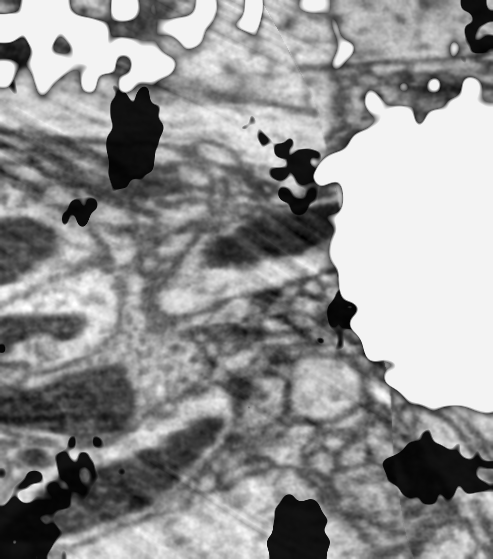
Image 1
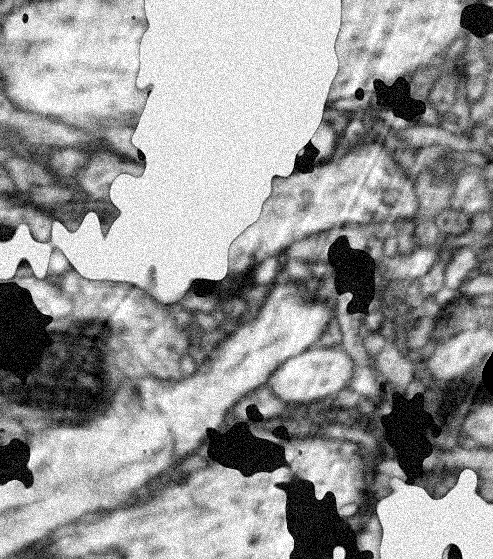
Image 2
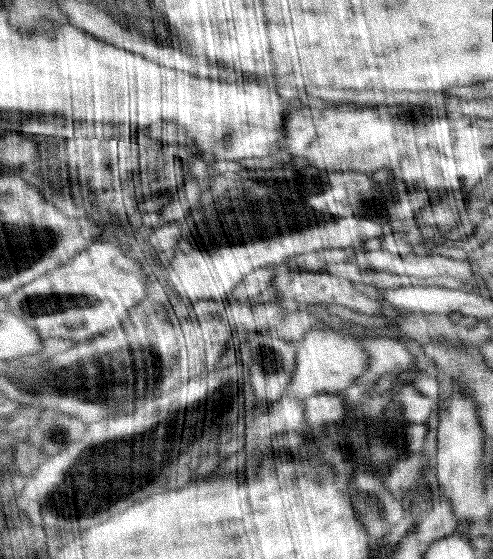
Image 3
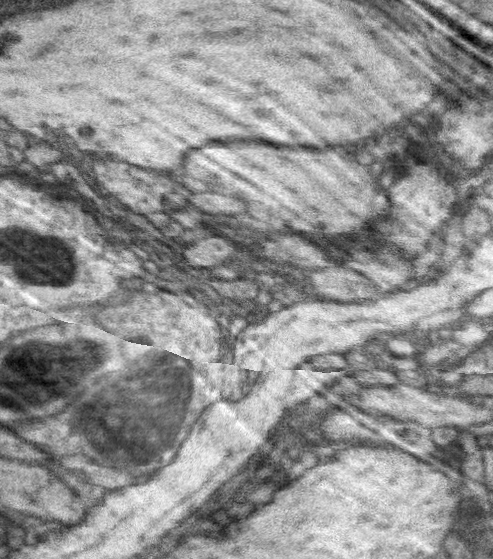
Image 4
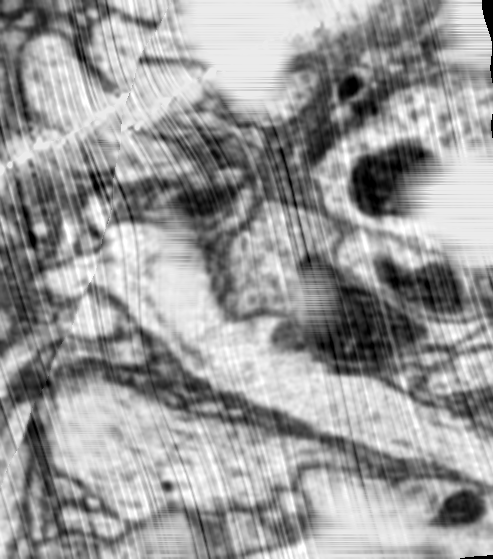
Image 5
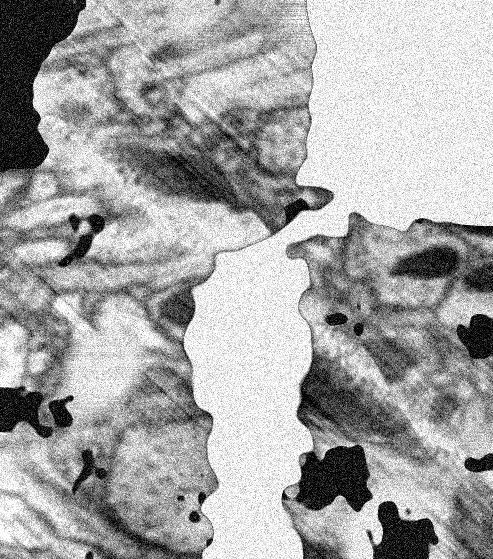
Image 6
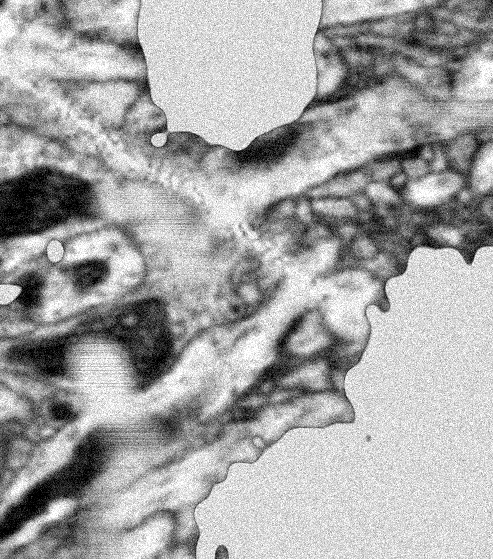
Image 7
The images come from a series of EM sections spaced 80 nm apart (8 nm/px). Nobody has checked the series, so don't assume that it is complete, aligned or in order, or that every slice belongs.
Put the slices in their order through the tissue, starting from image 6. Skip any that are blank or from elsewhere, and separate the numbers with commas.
6, 3, 1, 7, 2, 5, 4

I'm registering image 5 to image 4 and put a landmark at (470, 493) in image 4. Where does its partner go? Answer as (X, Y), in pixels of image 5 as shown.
(26, 370)

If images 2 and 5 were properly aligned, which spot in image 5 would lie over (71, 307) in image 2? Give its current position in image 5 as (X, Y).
(331, 252)

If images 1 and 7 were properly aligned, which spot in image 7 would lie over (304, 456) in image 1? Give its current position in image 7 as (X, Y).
(338, 381)

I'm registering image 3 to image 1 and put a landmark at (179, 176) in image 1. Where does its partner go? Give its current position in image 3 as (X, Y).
(170, 169)

